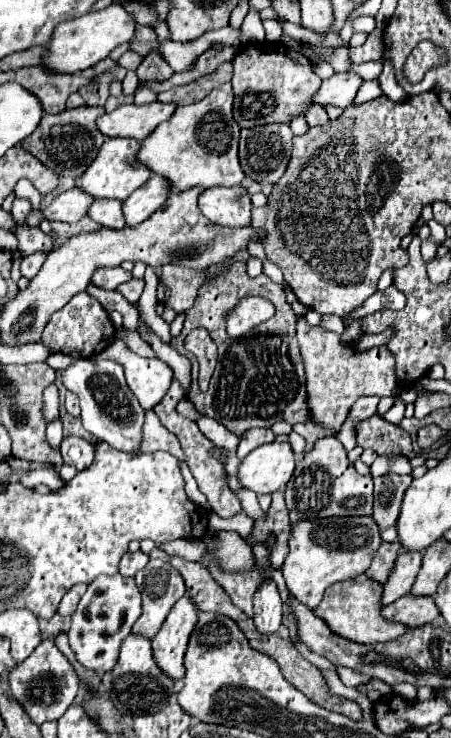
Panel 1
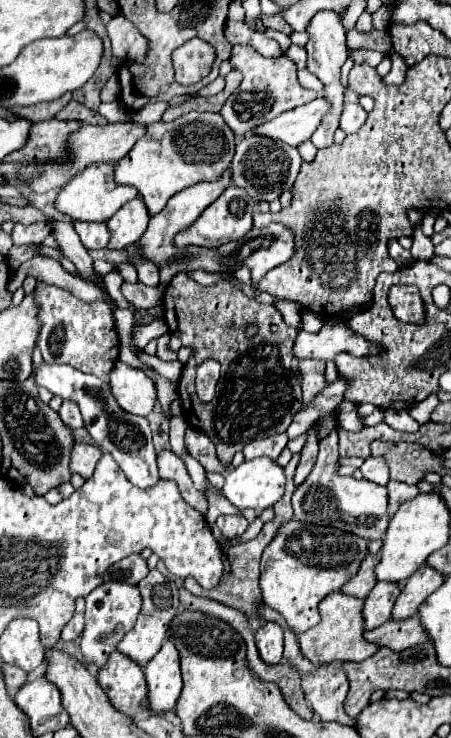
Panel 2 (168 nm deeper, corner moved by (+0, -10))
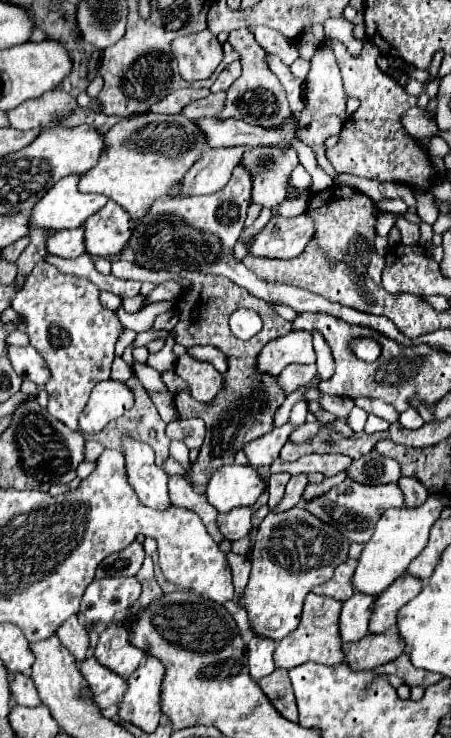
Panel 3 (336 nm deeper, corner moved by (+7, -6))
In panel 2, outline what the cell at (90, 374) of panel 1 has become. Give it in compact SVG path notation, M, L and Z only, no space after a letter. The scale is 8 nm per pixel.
M43 364L35 370L37 384L53 392L55 396L61 396L63 400L77 402L85 420L85 428L93 442L103 450L109 452L119 468L125 472L125 476L139 488L149 488L159 480L157 464L155 464L155 448L151 442L151 428L147 418L143 416L131 416L129 412L123 412L123 408L117 404L115 396L111 394L111 386L103 380L99 380L93 374L83 374L67 364Z

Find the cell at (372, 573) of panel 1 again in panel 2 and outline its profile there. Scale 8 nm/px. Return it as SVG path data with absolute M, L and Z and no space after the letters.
M369 554L363 560L359 572L353 576L351 582L347 582L341 588L341 592L351 594L351 596L357 596L357 598L367 598L369 592L371 592L371 588L377 584L377 578L375 578L375 566L377 566L377 562L379 562L379 556Z

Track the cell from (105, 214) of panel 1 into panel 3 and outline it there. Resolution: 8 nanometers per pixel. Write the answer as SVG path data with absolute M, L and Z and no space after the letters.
M74 228L74 230L64 230L64 232L54 232L46 238L46 250L52 256L60 258L78 258L84 254L84 228Z

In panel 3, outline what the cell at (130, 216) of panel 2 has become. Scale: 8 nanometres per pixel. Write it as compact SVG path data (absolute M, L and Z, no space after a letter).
M106 202L106 206L102 210L92 214L84 222L84 246L86 246L86 252L92 254L92 256L104 256L104 258L120 254L120 250L128 244L128 236L132 236L132 228L134 228L134 222L122 208L118 204Z

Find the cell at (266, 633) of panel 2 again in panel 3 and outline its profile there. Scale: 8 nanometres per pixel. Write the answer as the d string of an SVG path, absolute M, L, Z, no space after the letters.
M254 636L248 644L248 664L250 664L250 676L252 680L260 680L268 674L272 674L276 670L274 666L274 648L276 648L276 642L274 640L264 640L264 638L258 638Z

